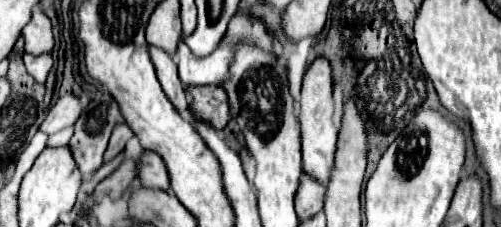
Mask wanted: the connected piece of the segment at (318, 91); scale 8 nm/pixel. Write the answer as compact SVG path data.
M317 59L303 77L301 87L301 151L303 151L303 171L317 181L319 185L327 187L333 171L335 161L335 145L337 145L337 129L333 123L333 97L331 97L331 69L325 59Z

